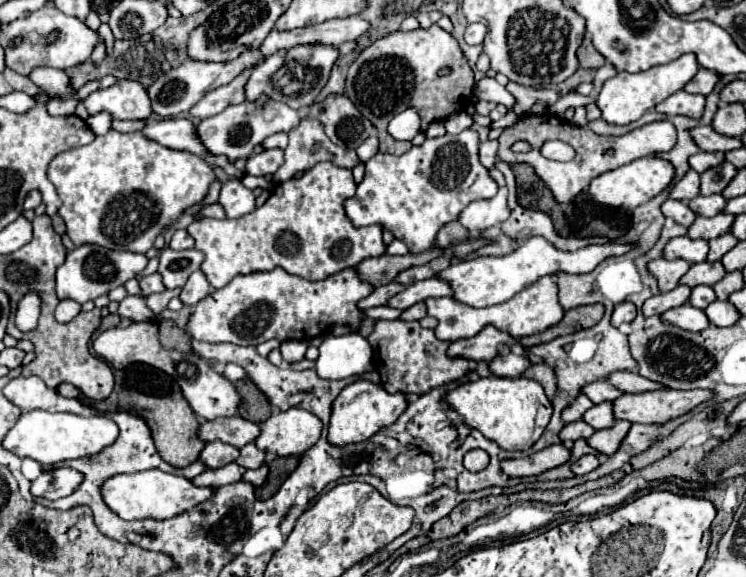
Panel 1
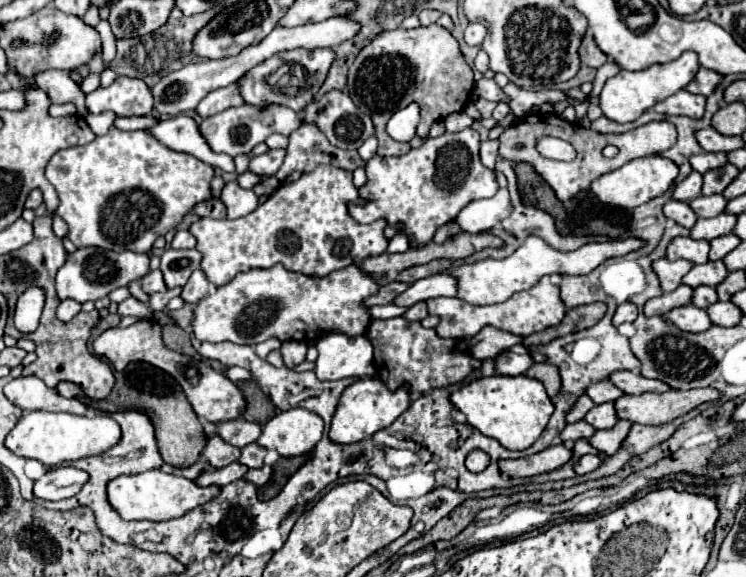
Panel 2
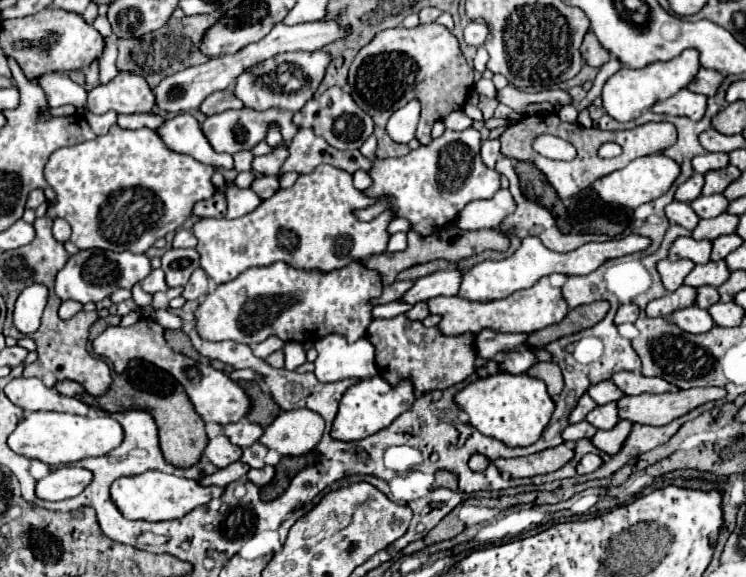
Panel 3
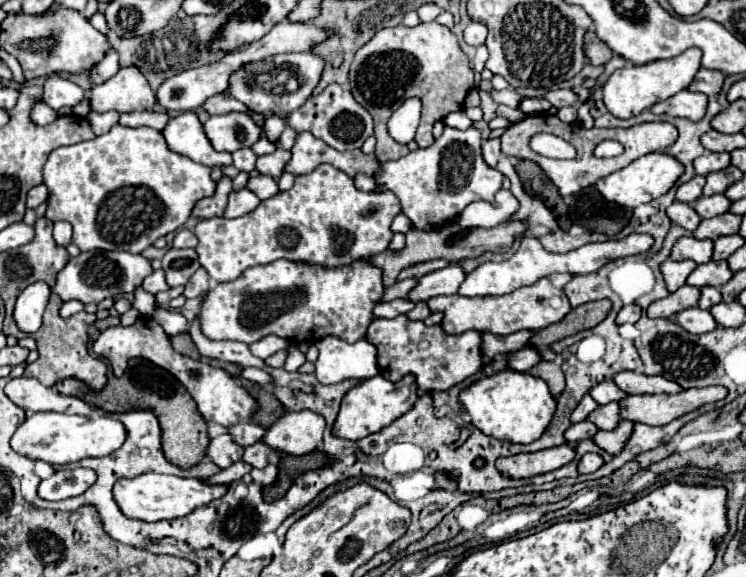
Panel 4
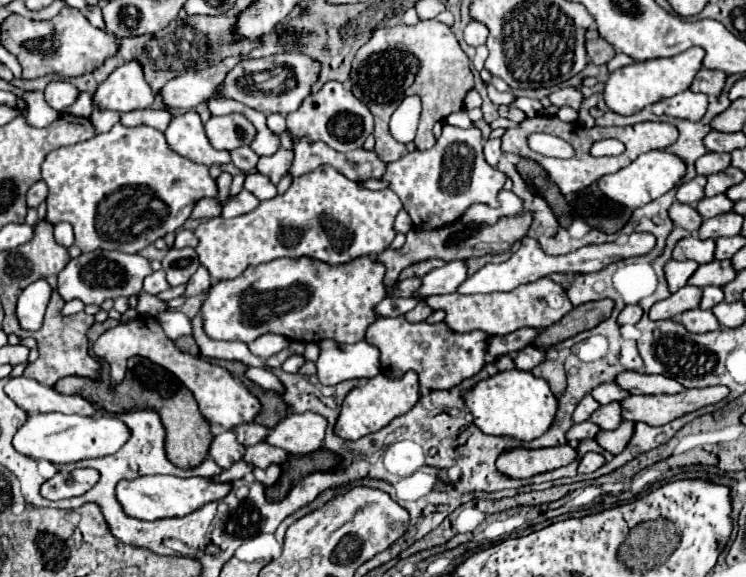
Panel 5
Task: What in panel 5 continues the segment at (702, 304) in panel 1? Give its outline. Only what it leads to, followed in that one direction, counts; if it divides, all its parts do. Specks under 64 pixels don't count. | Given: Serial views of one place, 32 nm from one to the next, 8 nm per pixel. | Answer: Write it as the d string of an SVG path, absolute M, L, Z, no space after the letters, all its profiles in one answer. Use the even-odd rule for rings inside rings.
M706 286L704 288L704 296L702 296L702 304L700 308L714 308L716 304L720 304L724 300L724 292L720 286Z

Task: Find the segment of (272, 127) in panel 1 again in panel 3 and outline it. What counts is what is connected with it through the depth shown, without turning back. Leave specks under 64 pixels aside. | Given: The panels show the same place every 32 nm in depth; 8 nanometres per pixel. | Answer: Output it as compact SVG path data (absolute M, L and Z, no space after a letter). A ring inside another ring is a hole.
M242 108L242 110L228 110L222 114L214 114L208 116L206 122L202 124L204 136L208 138L210 146L216 152L240 152L240 150L250 150L252 146L256 146L260 140L266 138L266 126L268 122L278 122L282 126L282 138L284 138L284 146L290 146L290 140L294 138L294 132L298 132L298 128L292 124L292 112L282 112L282 110L266 110L266 112L254 112L250 108Z

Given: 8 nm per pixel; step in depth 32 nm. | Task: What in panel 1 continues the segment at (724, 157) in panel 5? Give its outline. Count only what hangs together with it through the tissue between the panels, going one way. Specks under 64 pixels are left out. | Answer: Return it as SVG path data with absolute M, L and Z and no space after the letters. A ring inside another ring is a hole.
M698 152L698 154L690 156L690 168L700 172L700 174L706 172L708 168L716 168L722 162L724 162L722 152Z

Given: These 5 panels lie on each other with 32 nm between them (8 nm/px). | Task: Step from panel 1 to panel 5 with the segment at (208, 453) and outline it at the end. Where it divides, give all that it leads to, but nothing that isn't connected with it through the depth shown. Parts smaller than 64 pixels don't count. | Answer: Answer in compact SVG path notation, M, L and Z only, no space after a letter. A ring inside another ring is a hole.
M226 430L220 436L216 436L210 446L210 456L222 468L230 468L234 462L242 460L244 452L246 452L246 448L242 444L238 444L232 430Z

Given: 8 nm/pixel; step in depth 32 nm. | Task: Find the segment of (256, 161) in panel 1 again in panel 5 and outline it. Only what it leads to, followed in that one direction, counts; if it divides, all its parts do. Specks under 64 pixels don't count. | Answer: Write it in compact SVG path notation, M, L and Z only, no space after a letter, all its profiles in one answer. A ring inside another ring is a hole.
M280 148L274 156L260 158L256 170L260 174L268 176L272 180L272 184L278 184L288 174L292 160L294 160L294 152L292 150L286 150L286 148Z

